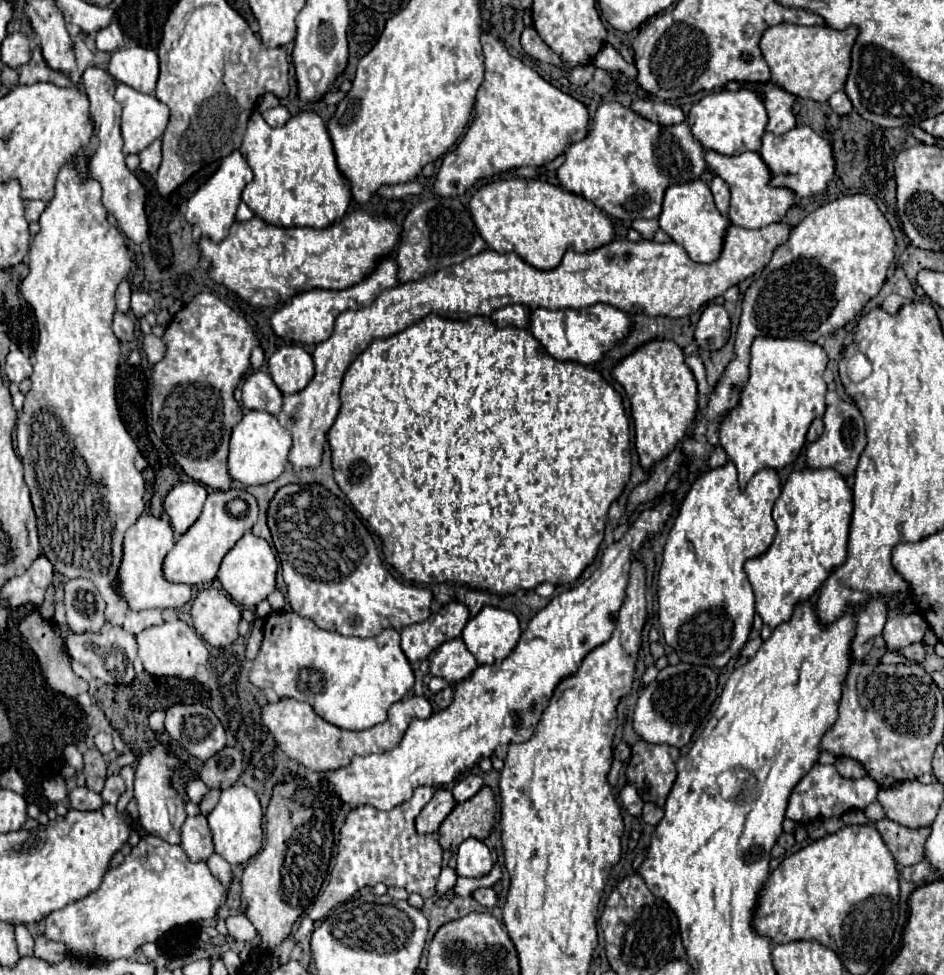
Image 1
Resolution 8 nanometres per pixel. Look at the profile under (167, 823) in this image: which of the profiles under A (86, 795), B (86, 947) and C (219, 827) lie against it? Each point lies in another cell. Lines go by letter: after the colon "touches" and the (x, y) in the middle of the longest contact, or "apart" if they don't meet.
A: apart
B: touches (163, 839)
C: apart

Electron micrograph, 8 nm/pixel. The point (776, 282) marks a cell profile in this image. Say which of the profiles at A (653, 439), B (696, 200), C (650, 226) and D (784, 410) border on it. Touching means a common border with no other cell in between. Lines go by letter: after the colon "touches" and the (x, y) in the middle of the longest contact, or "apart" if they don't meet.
A: touches (688, 432)
B: apart
C: apart
D: touches (750, 359)

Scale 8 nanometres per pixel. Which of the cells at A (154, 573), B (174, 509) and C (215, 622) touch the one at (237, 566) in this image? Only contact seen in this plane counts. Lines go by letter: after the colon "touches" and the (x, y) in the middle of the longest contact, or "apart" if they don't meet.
A: apart
B: apart
C: touches (232, 599)

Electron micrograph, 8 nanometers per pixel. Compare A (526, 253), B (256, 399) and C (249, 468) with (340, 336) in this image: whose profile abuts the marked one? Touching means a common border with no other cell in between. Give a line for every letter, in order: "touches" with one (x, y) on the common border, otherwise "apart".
A: touches (559, 262)
B: touches (281, 406)
C: touches (290, 436)

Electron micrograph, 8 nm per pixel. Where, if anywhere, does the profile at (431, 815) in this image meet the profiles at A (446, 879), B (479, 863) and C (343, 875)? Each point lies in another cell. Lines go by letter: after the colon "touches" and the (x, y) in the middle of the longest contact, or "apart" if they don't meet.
A: apart
B: apart
C: touches (419, 814)

